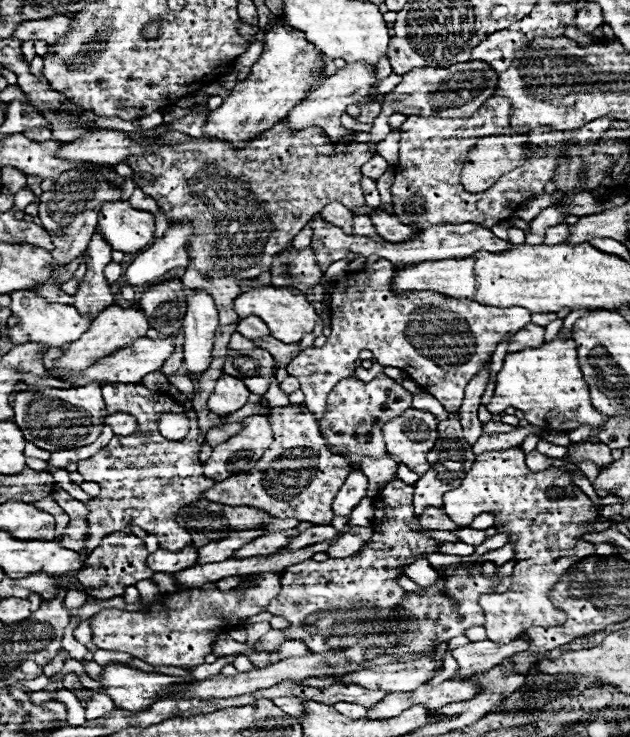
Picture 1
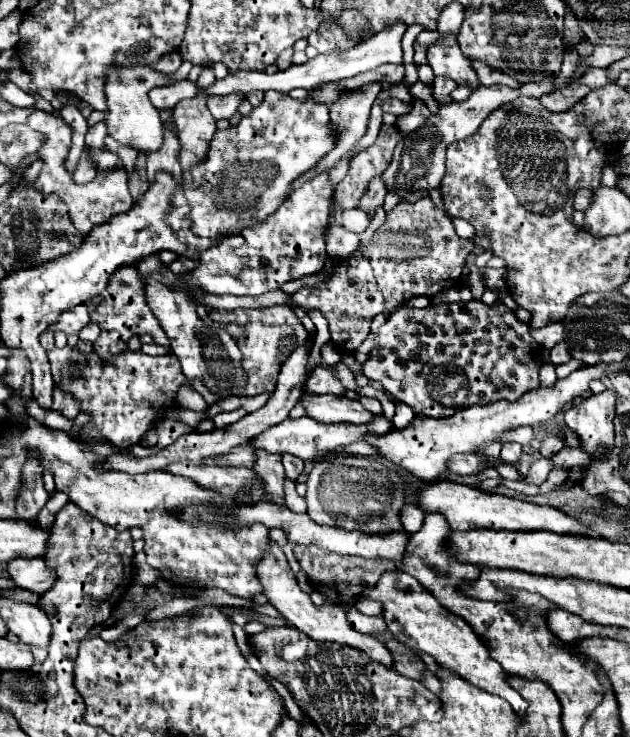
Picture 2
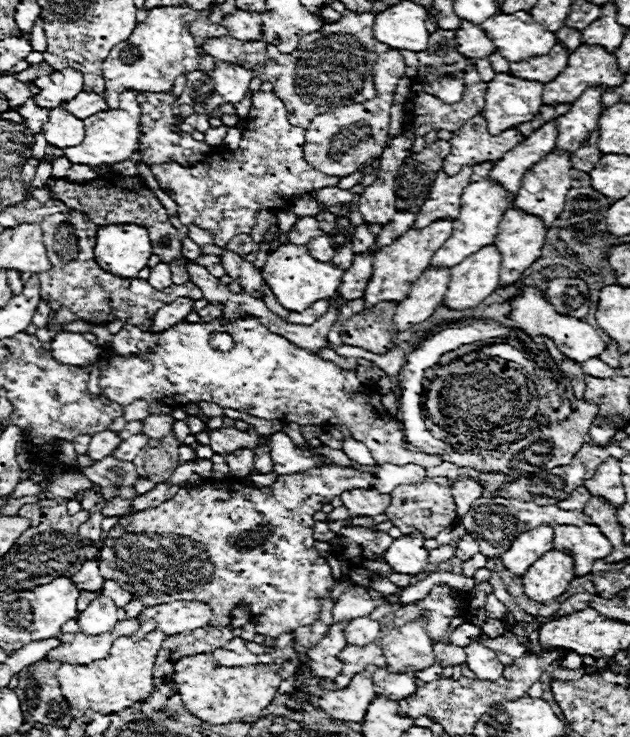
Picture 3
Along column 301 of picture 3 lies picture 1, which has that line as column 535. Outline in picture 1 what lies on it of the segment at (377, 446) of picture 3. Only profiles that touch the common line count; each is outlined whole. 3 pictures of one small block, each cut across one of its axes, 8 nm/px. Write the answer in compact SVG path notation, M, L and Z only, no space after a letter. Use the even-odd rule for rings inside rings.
M560 334L538 348L524 348L520 352L506 354L502 370L496 376L492 402L486 408L492 414L504 414L508 406L522 410L524 418L534 426L562 432L584 424L600 428L608 420L598 410L592 410L590 390L578 366L574 338L562 338Z

